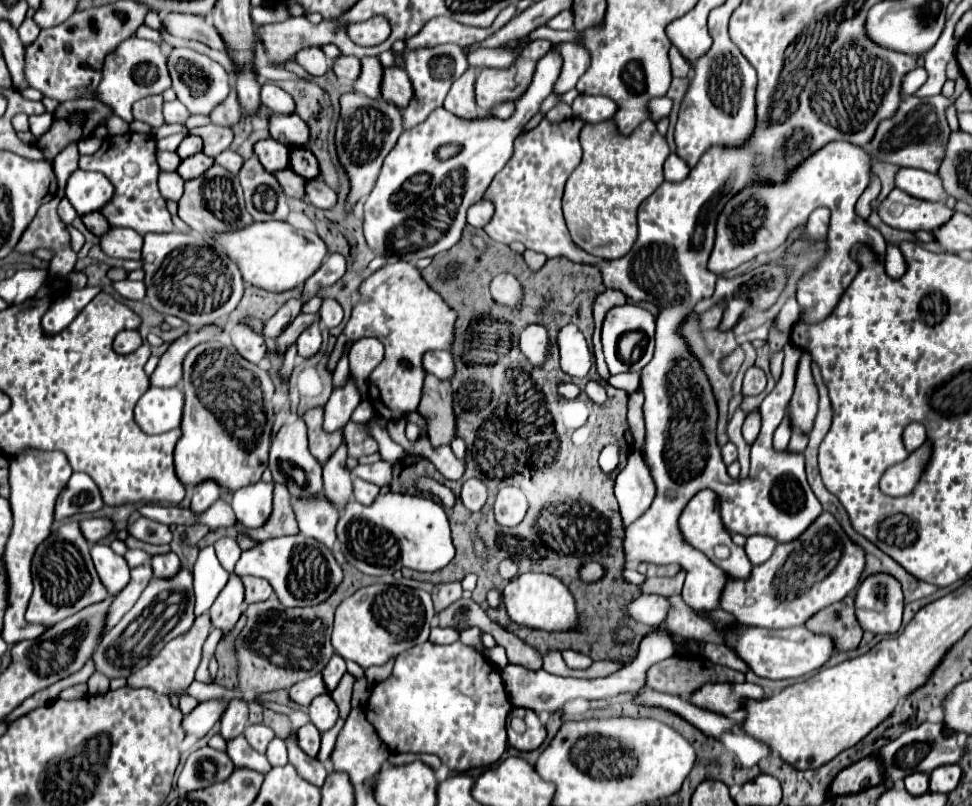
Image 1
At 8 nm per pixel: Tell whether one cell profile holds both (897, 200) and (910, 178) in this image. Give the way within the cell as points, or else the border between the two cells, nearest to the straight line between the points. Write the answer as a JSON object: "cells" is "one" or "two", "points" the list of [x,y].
{"cells":"two","points":[[896,188],[901,189],[912,197],[916,197],[916,199],[945,203],[956,211]]}

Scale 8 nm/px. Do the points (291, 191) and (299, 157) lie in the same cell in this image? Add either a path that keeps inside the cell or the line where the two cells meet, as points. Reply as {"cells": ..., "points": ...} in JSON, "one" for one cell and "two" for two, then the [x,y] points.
{"cells":"two","points":[[289,168],[294,173],[297,173],[298,175],[300,175],[301,178],[304,178],[305,180]]}

